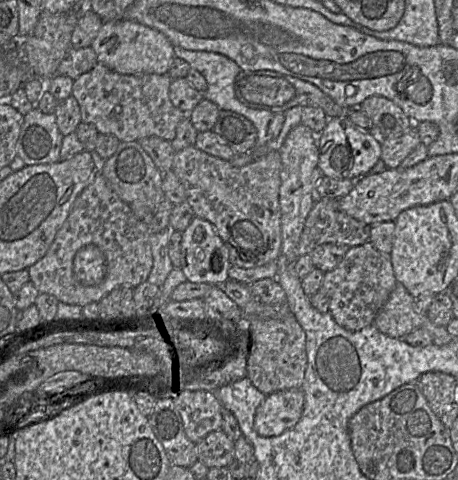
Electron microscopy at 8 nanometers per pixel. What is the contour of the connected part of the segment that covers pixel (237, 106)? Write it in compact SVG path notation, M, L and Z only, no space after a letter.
M174 46L174 53L177 58L188 62L191 68L197 70L205 77L207 91L204 94L204 98L216 104L222 111L236 112L251 121L257 129L258 136L256 145L265 145L267 142L266 135L268 127L273 119L274 113L268 110L252 109L237 99L235 94L235 81L242 69L233 60L214 52L193 51Z

